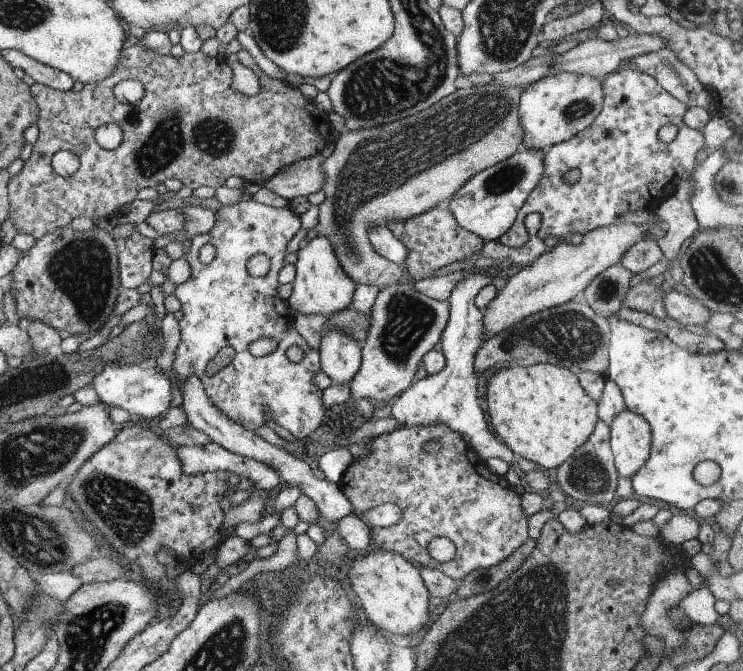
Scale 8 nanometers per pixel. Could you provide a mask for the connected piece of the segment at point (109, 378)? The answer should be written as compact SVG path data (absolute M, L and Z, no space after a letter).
M109 362L103 366L101 374L97 374L90 382L91 388L95 390L98 400L103 404L122 408L131 416L139 416L143 420L162 416L164 410L168 410L171 401L171 382L160 367L147 366L147 364L119 364L119 362Z

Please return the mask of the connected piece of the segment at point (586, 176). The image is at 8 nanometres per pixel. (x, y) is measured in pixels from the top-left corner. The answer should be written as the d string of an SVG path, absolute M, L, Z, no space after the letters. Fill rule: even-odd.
M634 66L616 69L610 75L600 79L603 88L603 104L601 112L581 132L577 132L573 138L559 142L548 147L543 154L543 176L539 178L537 186L529 192L525 198L525 204L519 208L515 222L511 228L497 238L499 244L507 248L520 248L529 240L528 232L524 226L527 214L533 212L539 214L541 222L536 232L539 240L545 240L549 236L560 241L567 241L571 234L585 234L589 230L609 224L617 223L619 216L636 210L646 210L650 213L657 208L659 202L671 194L694 169L695 156L704 144L702 133L698 130L687 128L683 124L683 114L688 108L685 104L675 99L668 92L644 72L639 72ZM661 126L675 126L677 133L671 142L661 142L657 136ZM571 170L579 172L579 178L573 184L565 184L563 176Z

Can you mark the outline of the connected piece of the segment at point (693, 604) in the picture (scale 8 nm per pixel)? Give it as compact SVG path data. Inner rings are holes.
M701 584L700 588L683 596L679 600L679 609L685 614L692 624L703 624L703 626L719 626L719 615L713 609L715 598L707 586Z

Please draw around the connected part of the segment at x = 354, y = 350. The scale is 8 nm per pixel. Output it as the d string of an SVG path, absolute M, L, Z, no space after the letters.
M339 329L327 331L318 347L319 370L333 386L349 384L361 362L358 342Z

